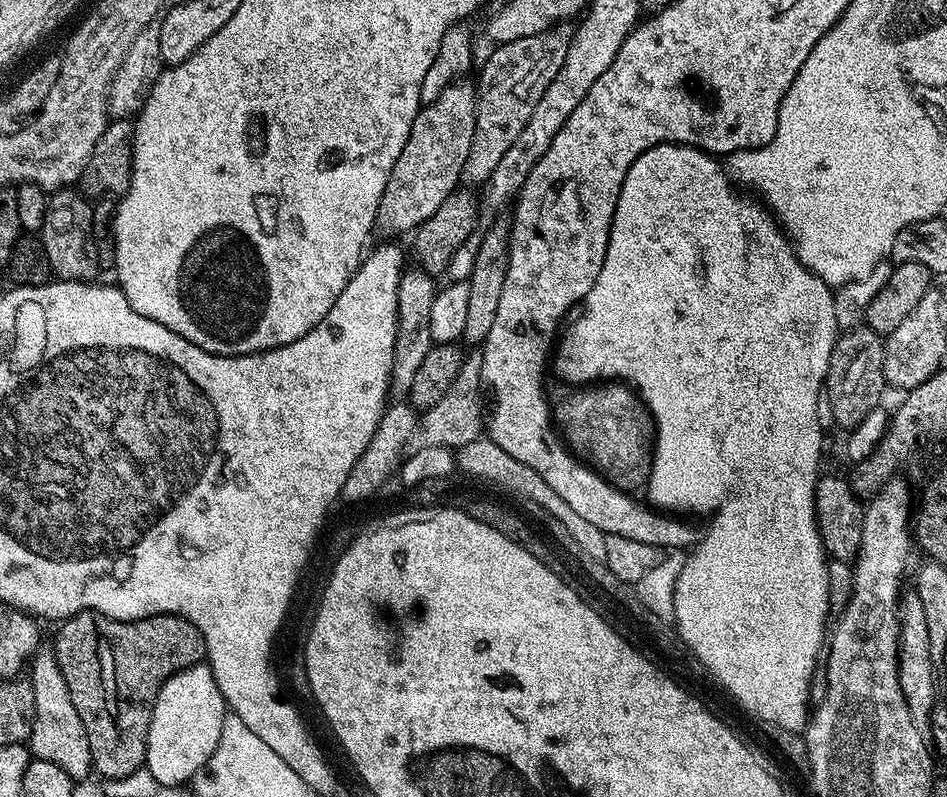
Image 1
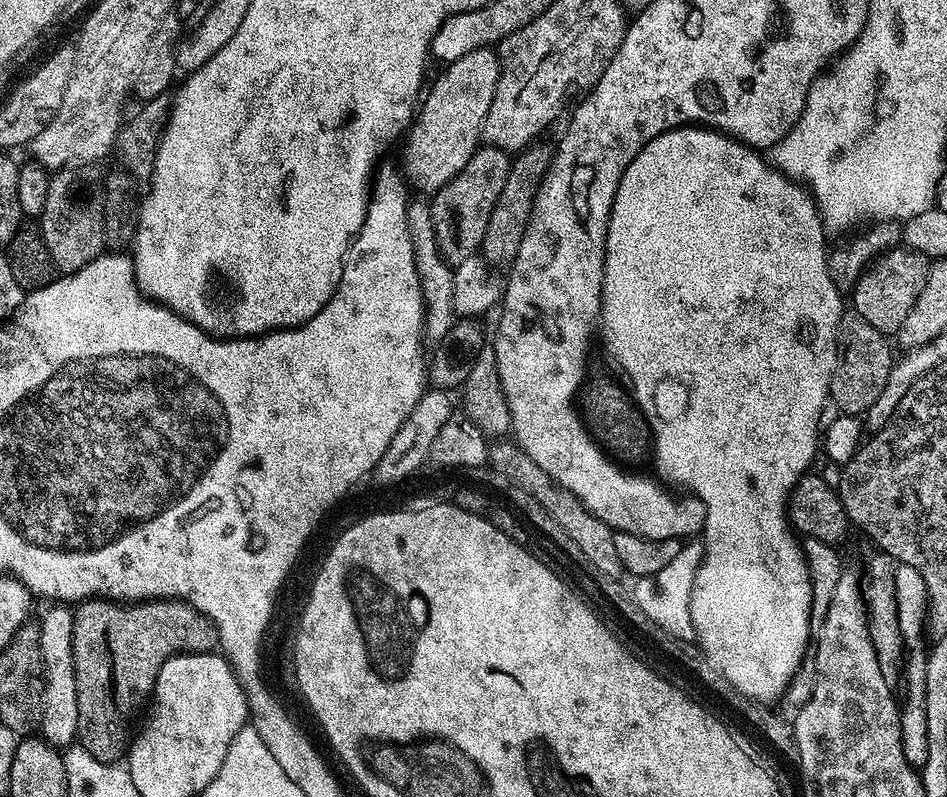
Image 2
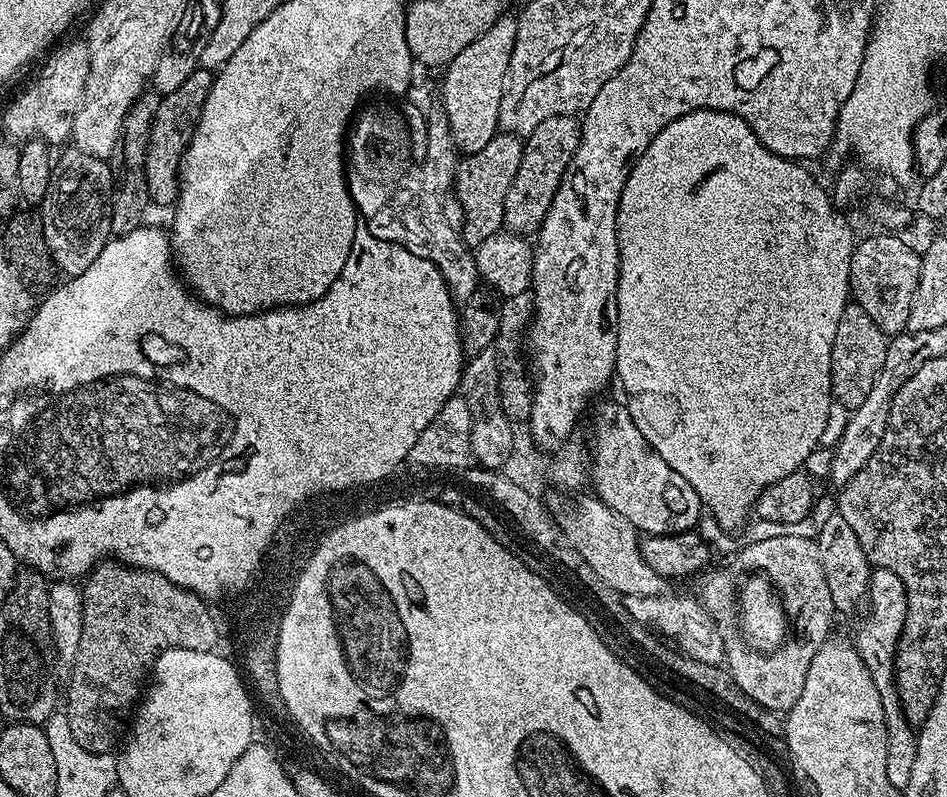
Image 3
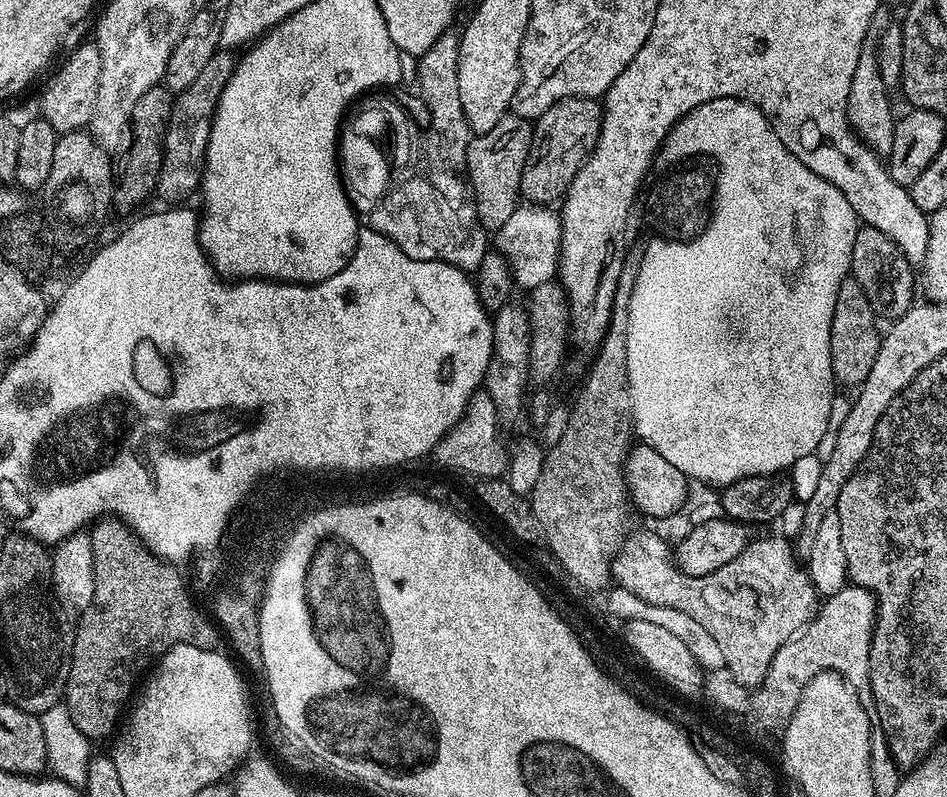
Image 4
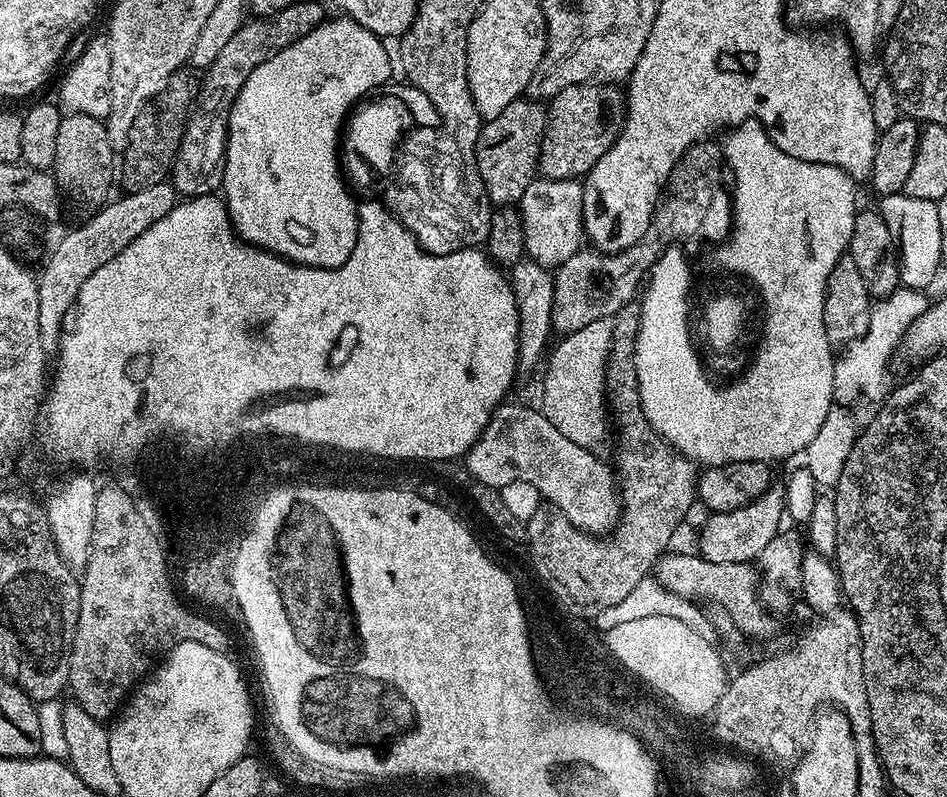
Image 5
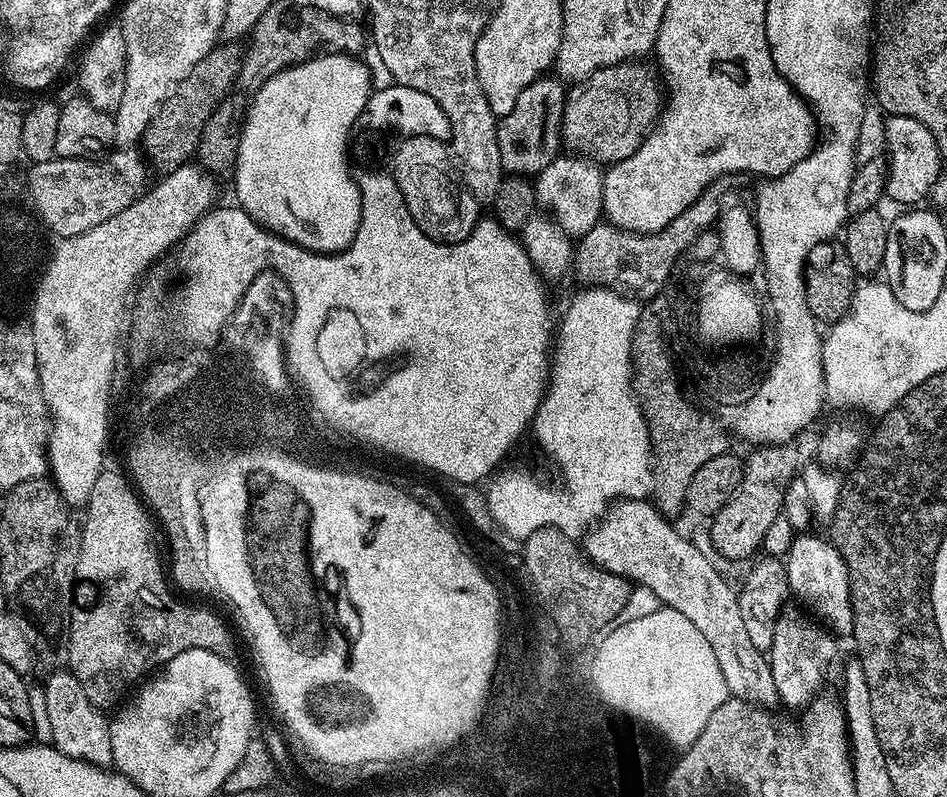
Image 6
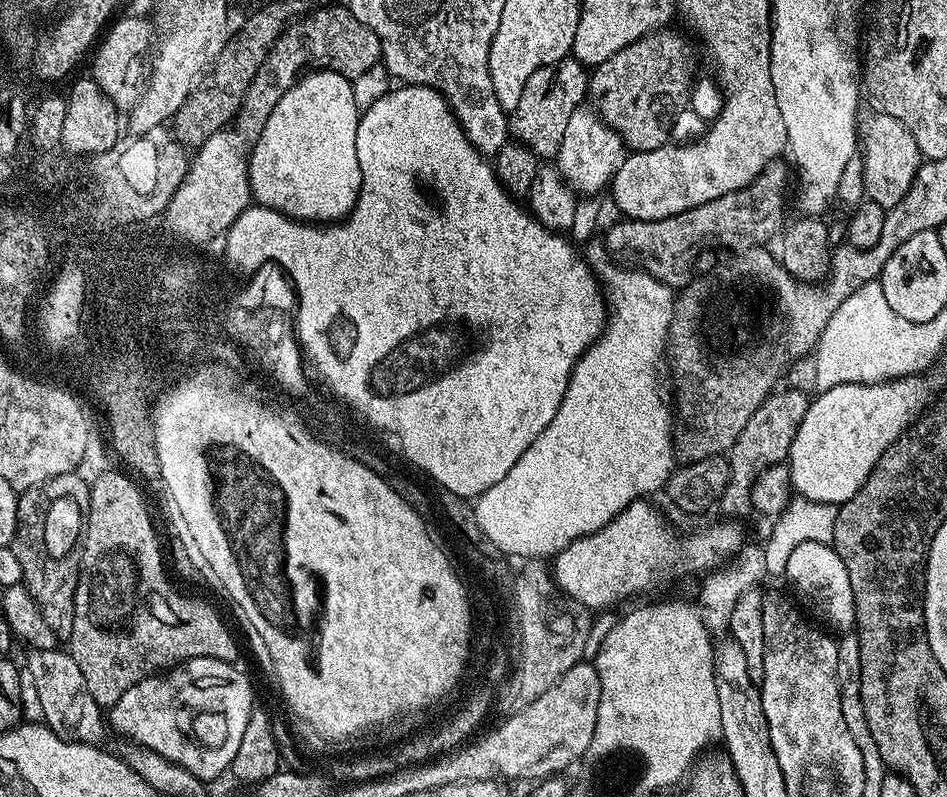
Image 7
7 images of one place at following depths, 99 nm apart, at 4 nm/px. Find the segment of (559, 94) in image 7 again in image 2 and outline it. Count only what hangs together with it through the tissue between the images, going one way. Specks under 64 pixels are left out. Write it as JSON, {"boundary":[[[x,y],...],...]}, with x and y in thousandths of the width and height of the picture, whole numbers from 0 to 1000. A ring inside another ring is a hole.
{"boundary":[[[508,183],[503,187],[496,203],[488,208],[486,218],[455,247],[458,294],[465,317],[474,331],[480,334],[492,329],[492,324],[508,315],[513,299],[513,279],[517,279],[517,263],[522,263],[522,253],[526,253],[530,233],[534,233],[537,205],[537,192],[529,186]]]}

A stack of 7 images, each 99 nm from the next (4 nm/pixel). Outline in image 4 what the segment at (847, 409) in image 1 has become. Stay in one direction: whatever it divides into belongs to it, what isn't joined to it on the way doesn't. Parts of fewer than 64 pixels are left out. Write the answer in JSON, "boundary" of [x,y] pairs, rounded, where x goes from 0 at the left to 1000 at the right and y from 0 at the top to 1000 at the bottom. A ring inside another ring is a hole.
{"boundary":[[[899,349],[888,354],[876,409],[876,449],[884,483],[907,484],[914,479],[919,463],[923,460],[923,449],[927,449],[931,425],[931,412],[925,405],[927,398],[919,384],[919,374],[914,374],[914,364],[910,364],[910,359],[906,359],[906,354]]]}

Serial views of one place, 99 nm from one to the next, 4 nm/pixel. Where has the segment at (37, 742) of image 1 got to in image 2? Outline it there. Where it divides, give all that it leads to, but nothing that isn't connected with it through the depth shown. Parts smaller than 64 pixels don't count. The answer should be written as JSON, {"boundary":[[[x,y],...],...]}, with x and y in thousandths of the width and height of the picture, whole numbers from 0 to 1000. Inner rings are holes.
{"boundary":[[[59,755],[46,768],[46,774],[40,778],[42,784],[42,804],[44,806],[44,836],[46,837],[46,870],[44,871],[44,906],[40,918],[51,932],[60,936],[72,936],[81,927],[82,911],[82,866],[78,851],[78,826],[76,824],[76,807],[78,806],[77,764],[71,757]]]}

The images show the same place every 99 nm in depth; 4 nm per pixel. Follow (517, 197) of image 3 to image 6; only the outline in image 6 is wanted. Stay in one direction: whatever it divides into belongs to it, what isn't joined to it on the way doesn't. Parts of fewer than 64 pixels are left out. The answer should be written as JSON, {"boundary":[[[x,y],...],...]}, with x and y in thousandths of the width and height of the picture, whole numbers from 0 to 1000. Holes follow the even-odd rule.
{"boundary":[[[660,78],[627,88],[599,112],[591,173],[597,187],[645,208],[665,198],[693,157],[699,139],[699,100],[684,78]]]}

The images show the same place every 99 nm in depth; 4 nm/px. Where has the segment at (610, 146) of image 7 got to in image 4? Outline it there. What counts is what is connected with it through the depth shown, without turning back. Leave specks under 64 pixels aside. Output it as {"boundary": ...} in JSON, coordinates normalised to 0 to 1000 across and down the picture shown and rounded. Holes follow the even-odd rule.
{"boundary":[[[550,255],[539,274],[522,294],[522,311],[532,320],[541,335],[541,349],[546,363],[564,364],[588,350],[591,335],[591,269],[578,256]]]}

